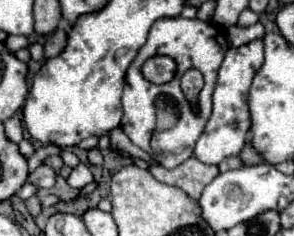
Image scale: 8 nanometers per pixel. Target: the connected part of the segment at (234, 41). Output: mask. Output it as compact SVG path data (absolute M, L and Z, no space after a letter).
M256 23L252 27L230 27L226 31L228 35L228 43L232 47L240 47L240 45L246 45L248 41L256 41L256 39L262 39L264 37L264 27L262 23Z

